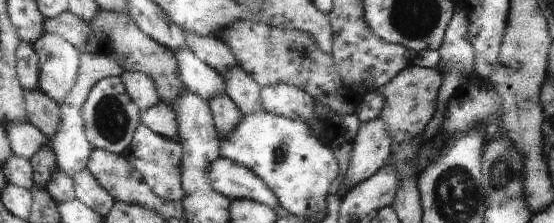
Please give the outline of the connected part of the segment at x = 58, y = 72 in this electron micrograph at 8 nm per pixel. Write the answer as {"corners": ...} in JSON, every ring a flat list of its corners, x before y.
{"corners":[[44,35,36,51,42,59,42,89,62,101,78,84,83,53,60,35]]}

